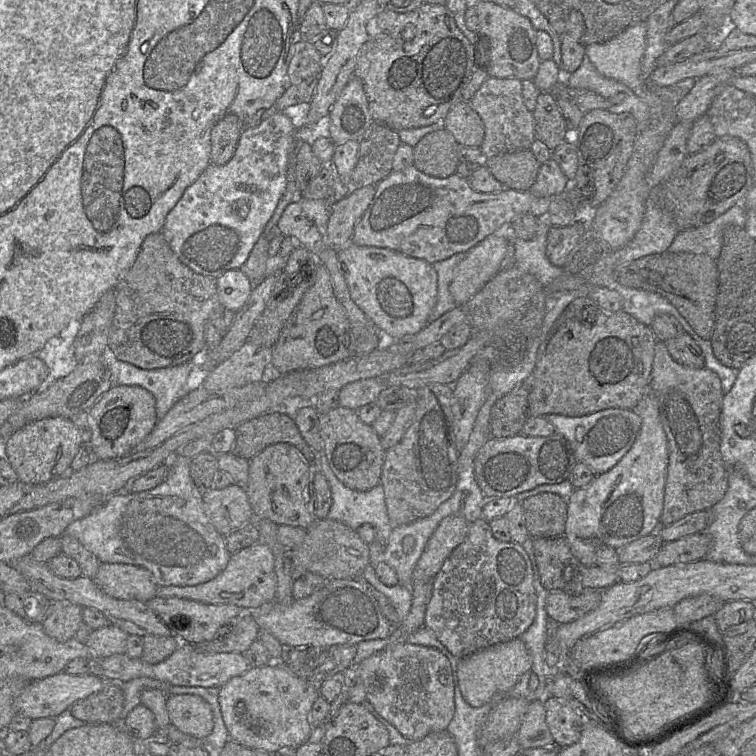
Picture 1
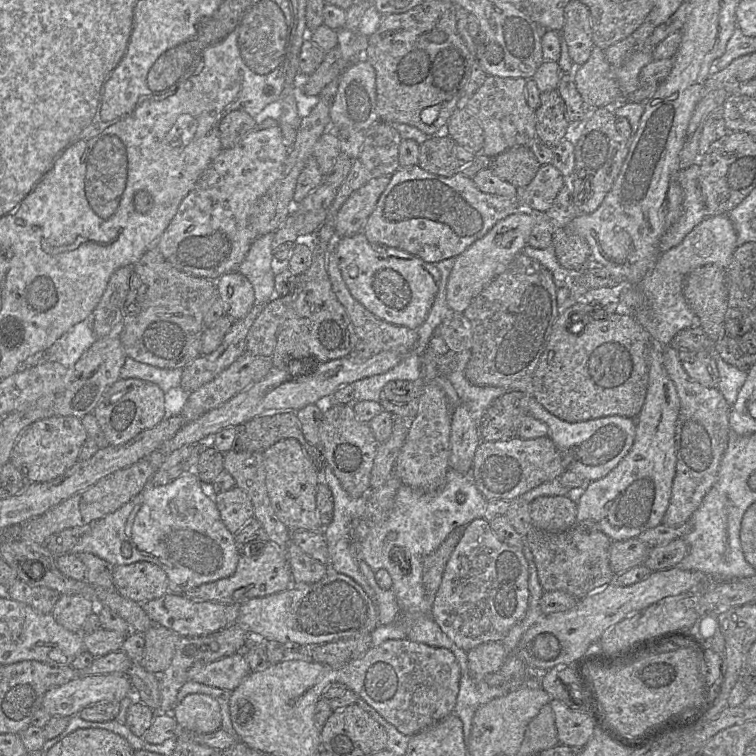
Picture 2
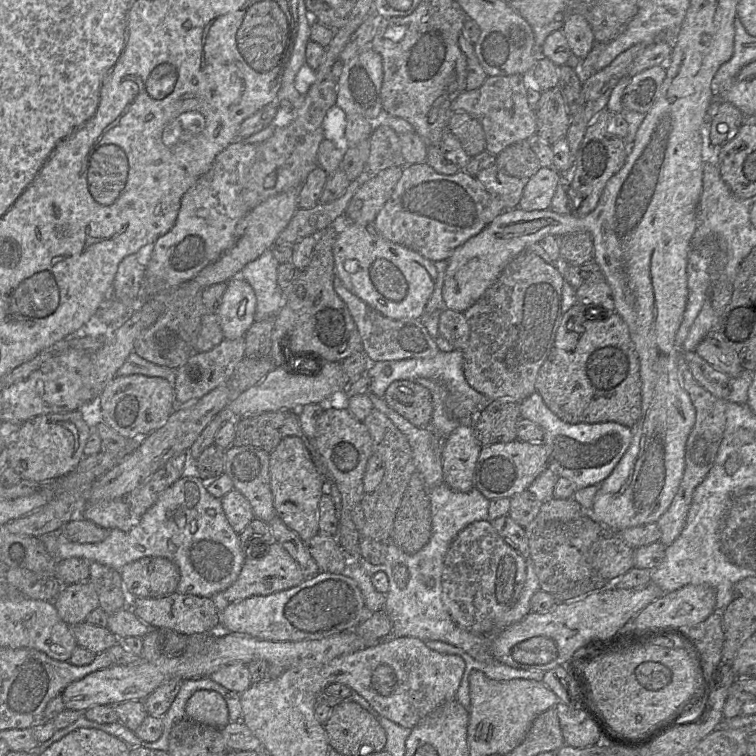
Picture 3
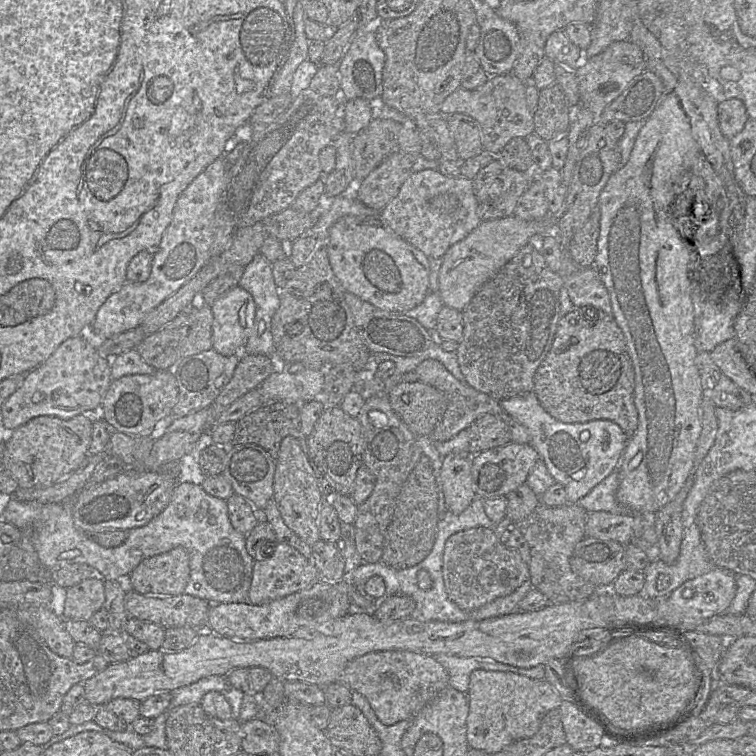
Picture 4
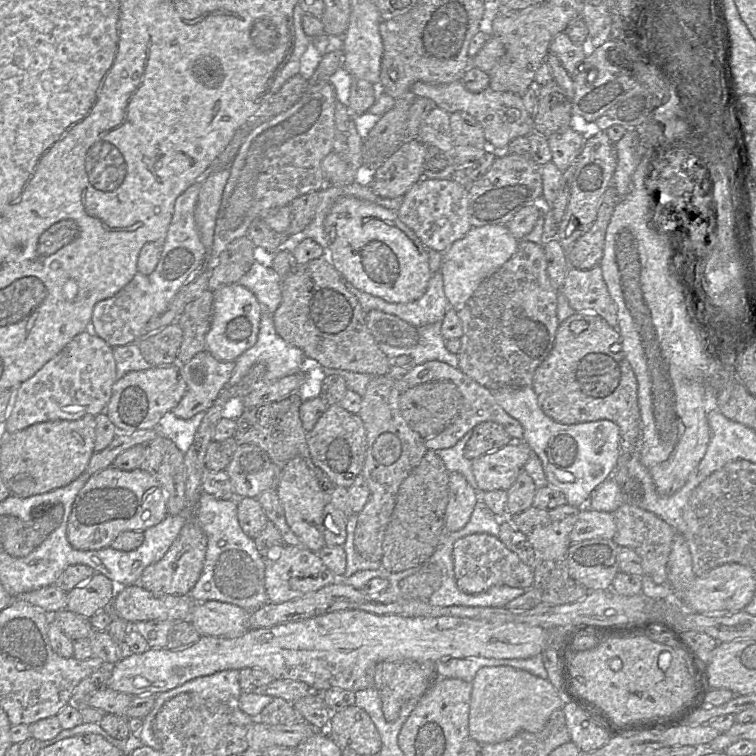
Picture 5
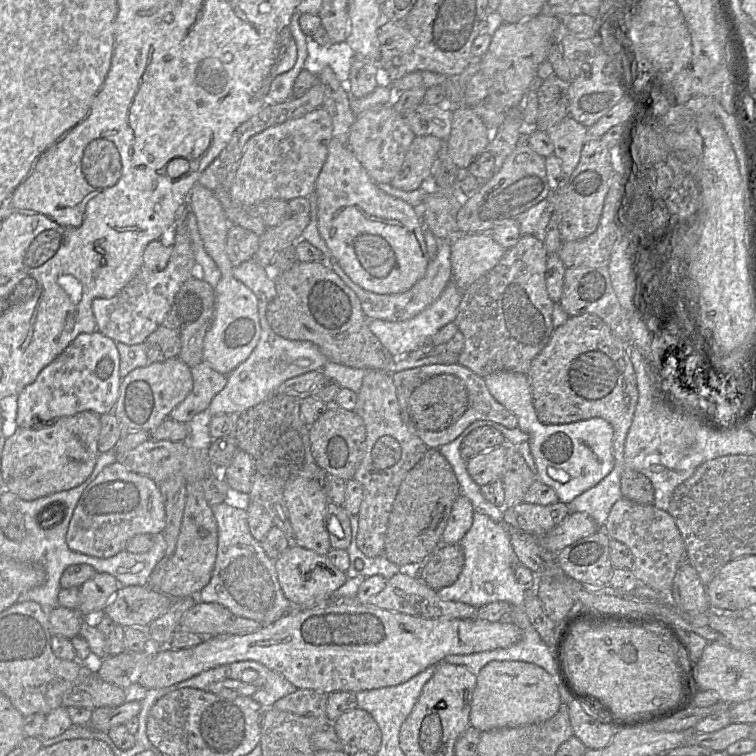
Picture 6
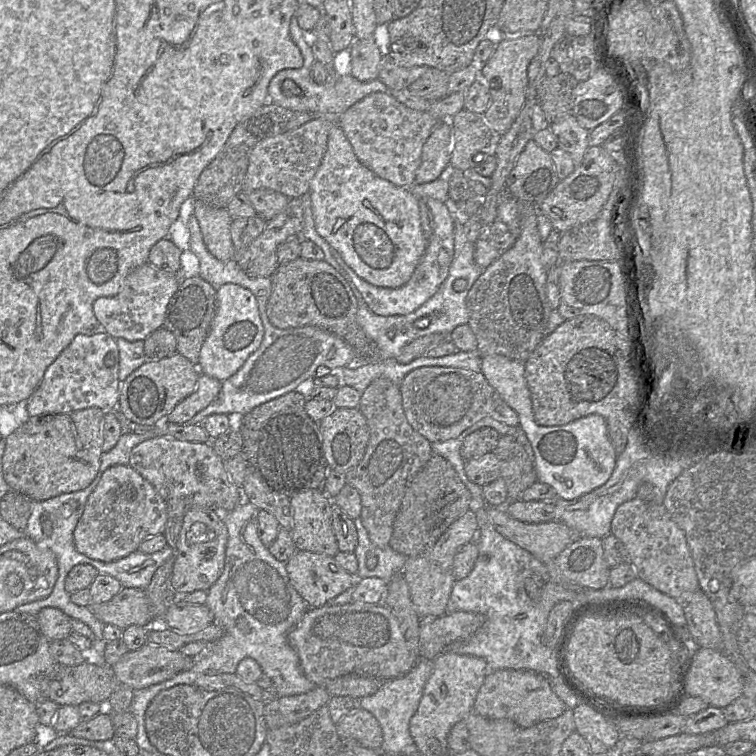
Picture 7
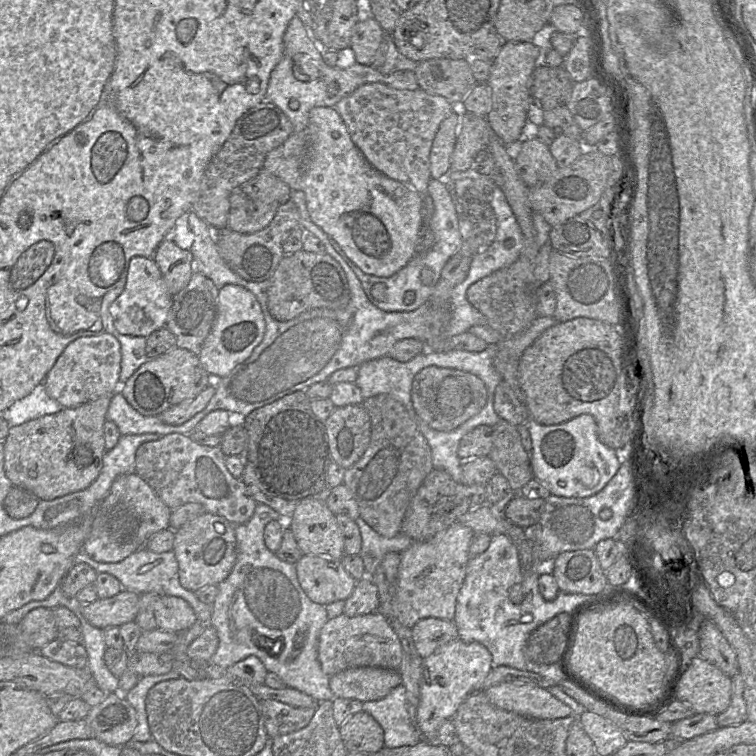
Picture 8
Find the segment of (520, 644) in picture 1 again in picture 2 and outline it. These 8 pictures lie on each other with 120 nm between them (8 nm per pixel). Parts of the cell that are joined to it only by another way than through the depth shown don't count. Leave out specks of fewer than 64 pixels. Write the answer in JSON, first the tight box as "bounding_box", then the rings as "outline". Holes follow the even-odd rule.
{"bounding_box":[468,642,507,682],"outline":[[[502,642],[483,643],[468,651],[468,670],[471,679],[475,682],[484,682],[487,675],[501,668],[507,657]]]}

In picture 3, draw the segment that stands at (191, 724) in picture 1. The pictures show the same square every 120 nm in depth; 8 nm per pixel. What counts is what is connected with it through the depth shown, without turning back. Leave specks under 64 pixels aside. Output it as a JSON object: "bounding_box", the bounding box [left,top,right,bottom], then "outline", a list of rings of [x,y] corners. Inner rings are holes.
{"bounding_box":[186,690,229,729],"outline":[[[197,690],[186,703],[186,717],[215,729],[223,729],[229,721],[224,698],[213,690]]]}

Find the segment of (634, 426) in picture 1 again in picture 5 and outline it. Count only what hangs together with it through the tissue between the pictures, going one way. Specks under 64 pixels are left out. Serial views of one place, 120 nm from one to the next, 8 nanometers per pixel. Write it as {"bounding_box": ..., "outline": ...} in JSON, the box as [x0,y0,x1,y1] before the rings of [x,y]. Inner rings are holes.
{"bounding_box":[493,386,620,508],"outline":[[[532,386],[501,388],[493,391],[498,404],[523,427],[523,441],[541,460],[548,484],[559,489],[566,497],[567,504],[583,508],[591,492],[614,473],[620,456],[620,429],[610,420],[597,420],[571,425],[558,423],[548,417],[539,406]]]}

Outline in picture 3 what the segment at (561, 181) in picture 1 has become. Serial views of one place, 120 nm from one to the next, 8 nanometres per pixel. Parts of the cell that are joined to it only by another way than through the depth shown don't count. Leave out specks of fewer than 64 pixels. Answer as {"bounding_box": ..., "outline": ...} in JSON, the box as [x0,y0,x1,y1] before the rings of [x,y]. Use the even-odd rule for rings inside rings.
{"bounding_box":[518,167,561,211],"outline":[[[540,167],[539,170],[525,181],[518,208],[523,211],[550,209],[550,204],[561,174],[553,167]]]}

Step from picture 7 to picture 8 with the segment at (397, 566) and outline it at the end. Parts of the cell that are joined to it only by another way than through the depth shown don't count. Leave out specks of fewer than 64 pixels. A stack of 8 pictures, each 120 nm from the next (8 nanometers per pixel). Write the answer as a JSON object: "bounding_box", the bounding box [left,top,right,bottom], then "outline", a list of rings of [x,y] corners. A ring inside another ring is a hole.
{"bounding_box":[355,518,414,577],"outline":[[[362,518],[355,520],[359,526],[362,547],[360,556],[363,560],[366,575],[371,577],[383,557],[389,552],[403,553],[414,542],[410,537],[399,533],[393,538],[386,538],[373,530]]]}

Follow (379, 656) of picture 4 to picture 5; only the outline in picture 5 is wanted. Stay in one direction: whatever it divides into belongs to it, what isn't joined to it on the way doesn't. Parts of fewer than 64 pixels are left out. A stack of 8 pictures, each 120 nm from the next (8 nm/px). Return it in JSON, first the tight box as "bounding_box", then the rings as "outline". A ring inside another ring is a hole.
{"bounding_box":[374,661,435,721],"outline":[[[381,661],[375,667],[374,688],[378,691],[386,721],[395,721],[404,704],[413,698],[421,698],[435,680],[435,663],[417,661]]]}

